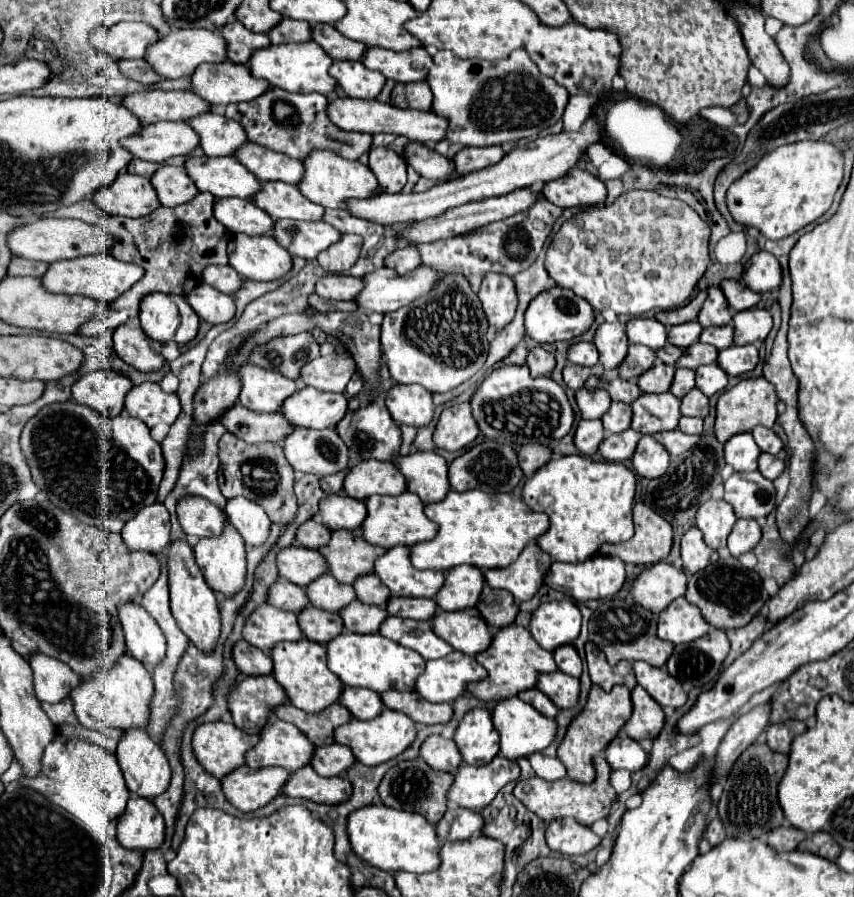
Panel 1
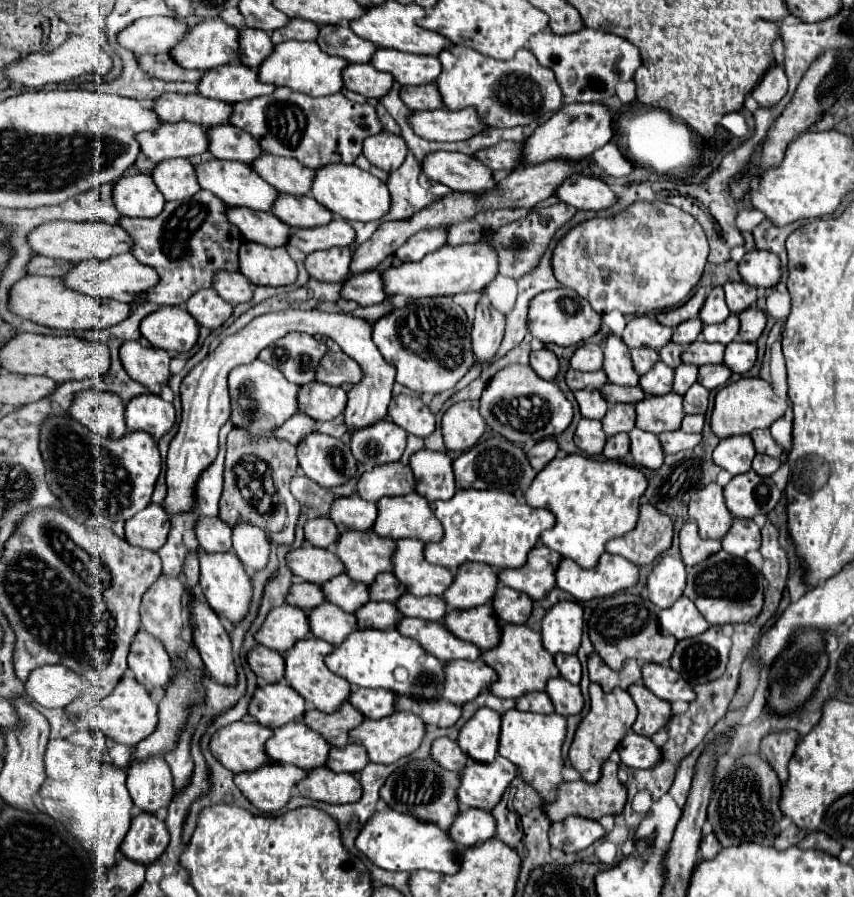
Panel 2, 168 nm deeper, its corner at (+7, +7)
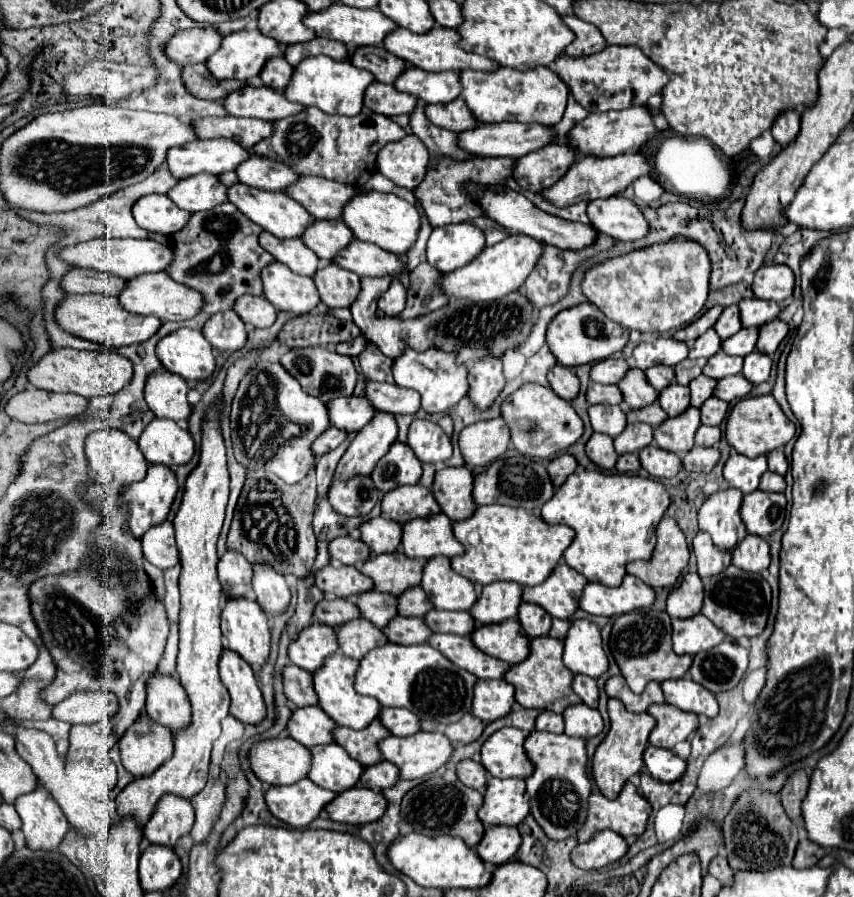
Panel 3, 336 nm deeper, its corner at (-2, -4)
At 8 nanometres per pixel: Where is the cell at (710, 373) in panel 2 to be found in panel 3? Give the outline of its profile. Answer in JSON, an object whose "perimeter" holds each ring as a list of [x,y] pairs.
{"perimeter":[[[735,374],[735,376],[721,378],[715,386],[713,396],[721,398],[725,402],[735,402],[735,400],[745,398],[751,392],[751,388],[753,388],[753,384],[743,374]]]}

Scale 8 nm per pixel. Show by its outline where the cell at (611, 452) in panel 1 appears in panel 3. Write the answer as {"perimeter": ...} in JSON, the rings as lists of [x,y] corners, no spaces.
{"perimeter":[[[635,452],[631,454],[621,454],[617,458],[617,466],[615,466],[619,472],[635,472],[639,468],[639,456]]]}

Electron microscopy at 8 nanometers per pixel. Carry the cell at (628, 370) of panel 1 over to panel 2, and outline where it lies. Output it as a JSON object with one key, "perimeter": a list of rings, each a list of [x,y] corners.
{"perimeter":[[[646,347],[632,349],[632,361],[634,361],[634,369],[638,375],[648,373],[658,359],[660,359],[658,351],[654,351],[654,349],[646,349]]]}

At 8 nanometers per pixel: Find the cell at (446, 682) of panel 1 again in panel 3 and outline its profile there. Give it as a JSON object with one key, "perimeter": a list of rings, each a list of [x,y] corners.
{"perimeter":[[[499,678],[499,680],[477,680],[471,714],[477,716],[479,720],[483,720],[485,724],[489,724],[497,718],[503,718],[505,714],[509,714],[511,704],[515,702],[513,694],[515,694],[513,684],[505,682],[503,678]]]}

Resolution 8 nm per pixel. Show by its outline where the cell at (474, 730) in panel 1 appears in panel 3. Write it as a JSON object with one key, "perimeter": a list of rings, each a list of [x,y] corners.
{"perimeter":[[[511,726],[491,734],[481,748],[481,764],[485,770],[495,778],[527,778],[527,774],[533,772],[533,764],[523,752],[525,738],[525,732]]]}

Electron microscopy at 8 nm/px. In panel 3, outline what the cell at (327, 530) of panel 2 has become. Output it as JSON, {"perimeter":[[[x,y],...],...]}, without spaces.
{"perimeter":[[[339,536],[329,542],[329,556],[347,566],[365,562],[369,558],[369,554],[371,554],[371,550],[367,548],[367,544],[363,544],[361,540],[353,540],[349,536]]]}

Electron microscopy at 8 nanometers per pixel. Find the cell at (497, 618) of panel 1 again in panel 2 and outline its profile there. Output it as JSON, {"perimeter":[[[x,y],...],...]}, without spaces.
{"perimeter":[[[500,587],[496,591],[494,609],[504,623],[514,623],[514,625],[526,623],[532,613],[532,607],[534,607],[534,601],[526,593],[514,591],[510,587]]]}

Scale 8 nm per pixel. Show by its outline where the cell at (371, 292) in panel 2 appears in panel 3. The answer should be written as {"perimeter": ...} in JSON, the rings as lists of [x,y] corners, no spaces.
{"perimeter":[[[393,280],[393,284],[389,286],[389,290],[381,296],[379,310],[385,316],[397,316],[405,308],[405,294],[407,294],[405,286],[399,280]]]}

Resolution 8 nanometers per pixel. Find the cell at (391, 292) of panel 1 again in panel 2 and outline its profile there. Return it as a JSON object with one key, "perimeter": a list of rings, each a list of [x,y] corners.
{"perimeter":[[[486,241],[464,243],[464,245],[444,245],[442,249],[428,253],[418,263],[404,263],[400,267],[390,267],[384,273],[386,295],[404,297],[442,297],[468,291],[482,291],[498,275],[498,251]]]}

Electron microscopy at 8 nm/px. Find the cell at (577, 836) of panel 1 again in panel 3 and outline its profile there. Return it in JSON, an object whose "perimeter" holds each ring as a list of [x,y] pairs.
{"perimeter":[[[601,830],[591,840],[577,844],[571,852],[571,862],[583,870],[597,870],[615,860],[619,860],[627,852],[627,842],[623,836]]]}

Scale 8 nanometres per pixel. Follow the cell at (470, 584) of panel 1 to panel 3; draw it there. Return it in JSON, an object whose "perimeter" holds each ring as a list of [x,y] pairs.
{"perimeter":[[[491,582],[483,586],[479,600],[471,606],[469,614],[481,624],[497,624],[517,616],[521,604],[521,586],[515,582]]]}

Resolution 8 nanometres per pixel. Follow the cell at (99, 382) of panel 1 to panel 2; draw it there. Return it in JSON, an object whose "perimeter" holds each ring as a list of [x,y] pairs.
{"perimeter":[[[92,389],[76,395],[70,417],[74,417],[86,429],[98,433],[98,437],[124,437],[126,417],[124,417],[124,403],[114,393],[96,393]]]}

